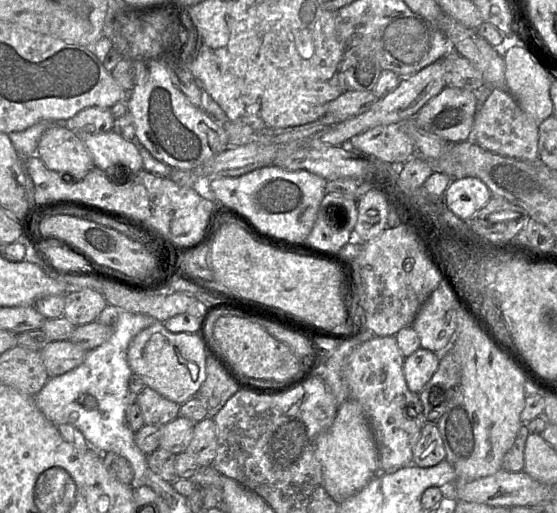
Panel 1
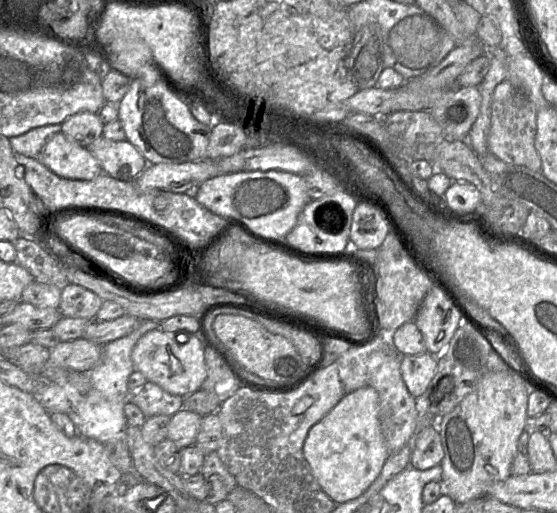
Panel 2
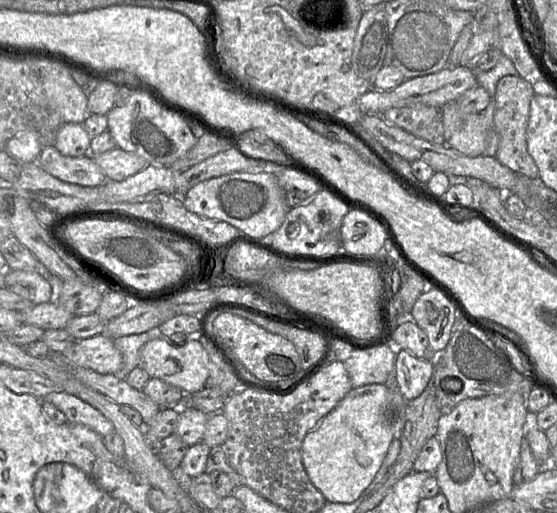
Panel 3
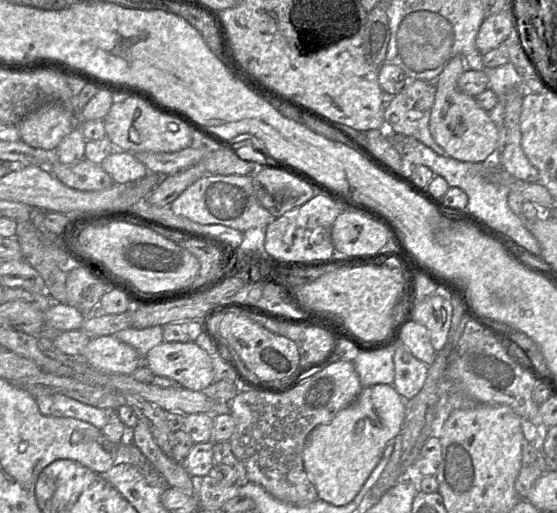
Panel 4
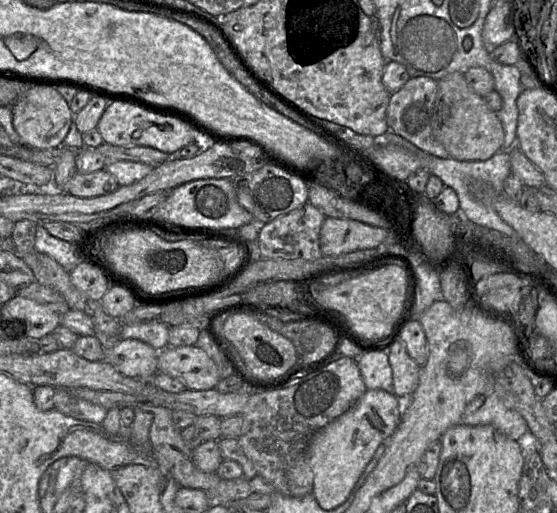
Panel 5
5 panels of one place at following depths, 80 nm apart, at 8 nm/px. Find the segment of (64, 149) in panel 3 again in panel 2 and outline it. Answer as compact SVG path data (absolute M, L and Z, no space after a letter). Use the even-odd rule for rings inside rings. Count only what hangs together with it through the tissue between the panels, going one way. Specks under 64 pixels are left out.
M79 112L70 116L61 124L61 132L68 138L88 147L103 136L105 123L98 113Z

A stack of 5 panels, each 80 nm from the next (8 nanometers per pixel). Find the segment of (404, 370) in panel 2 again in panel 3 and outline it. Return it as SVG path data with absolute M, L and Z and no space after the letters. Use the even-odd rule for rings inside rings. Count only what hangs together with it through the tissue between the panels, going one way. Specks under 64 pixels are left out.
M401 349L396 355L395 377L398 391L407 400L418 397L430 384L434 364Z

